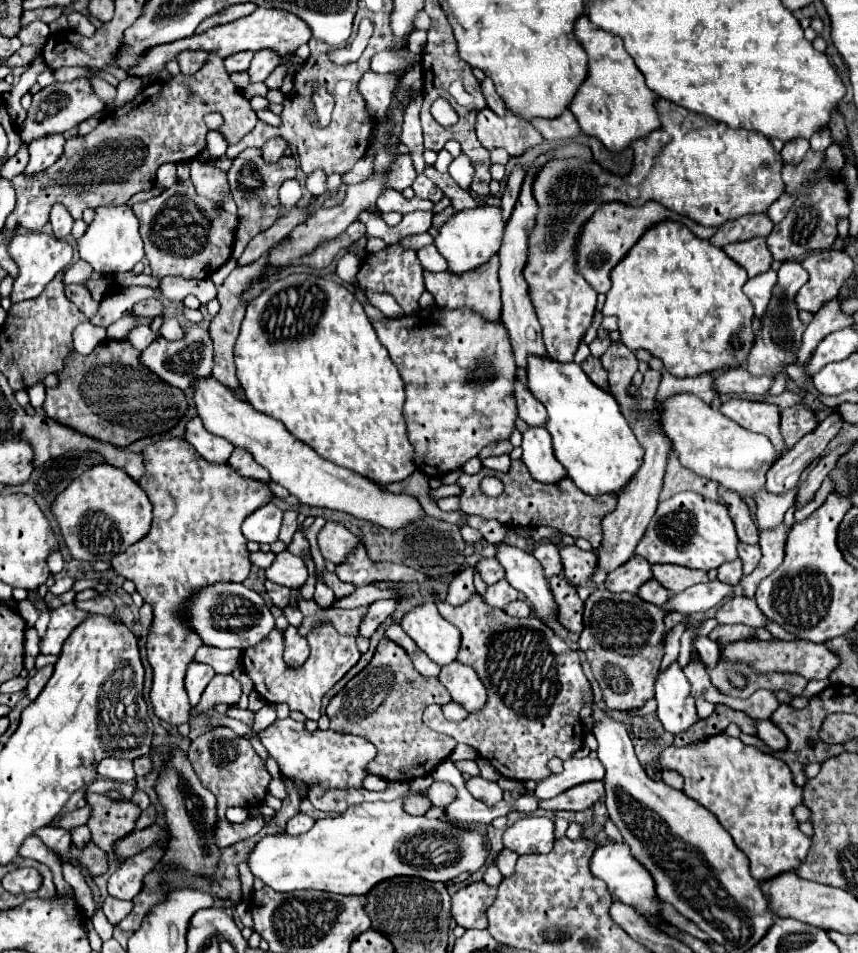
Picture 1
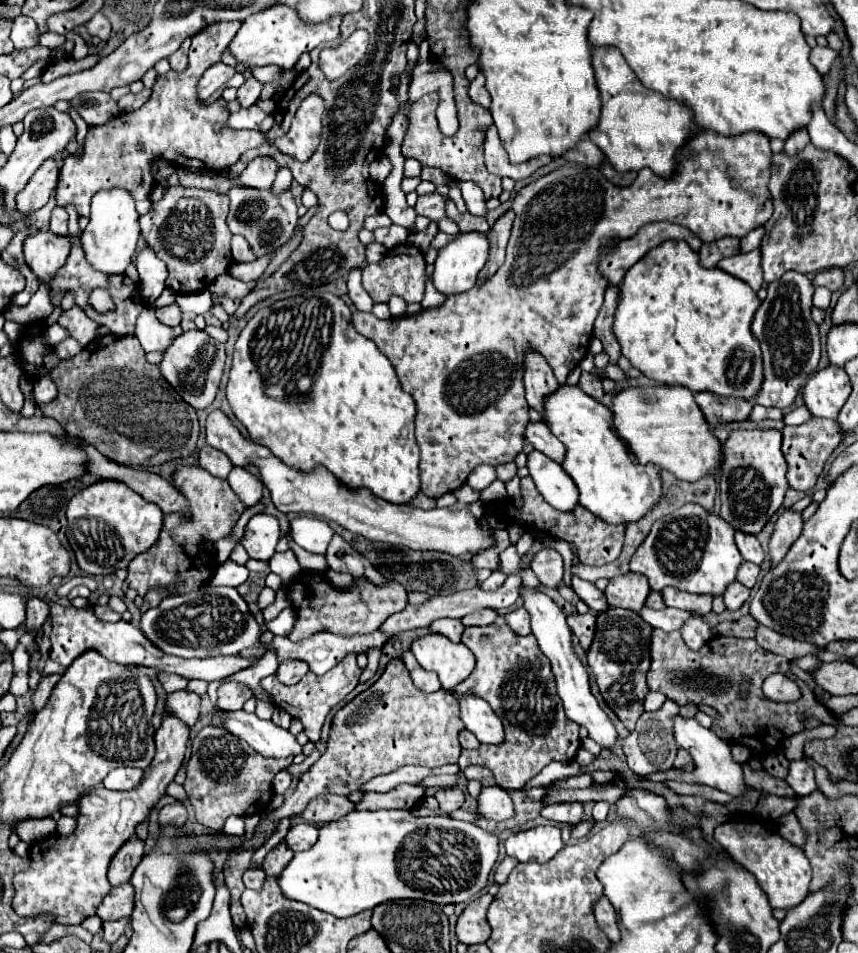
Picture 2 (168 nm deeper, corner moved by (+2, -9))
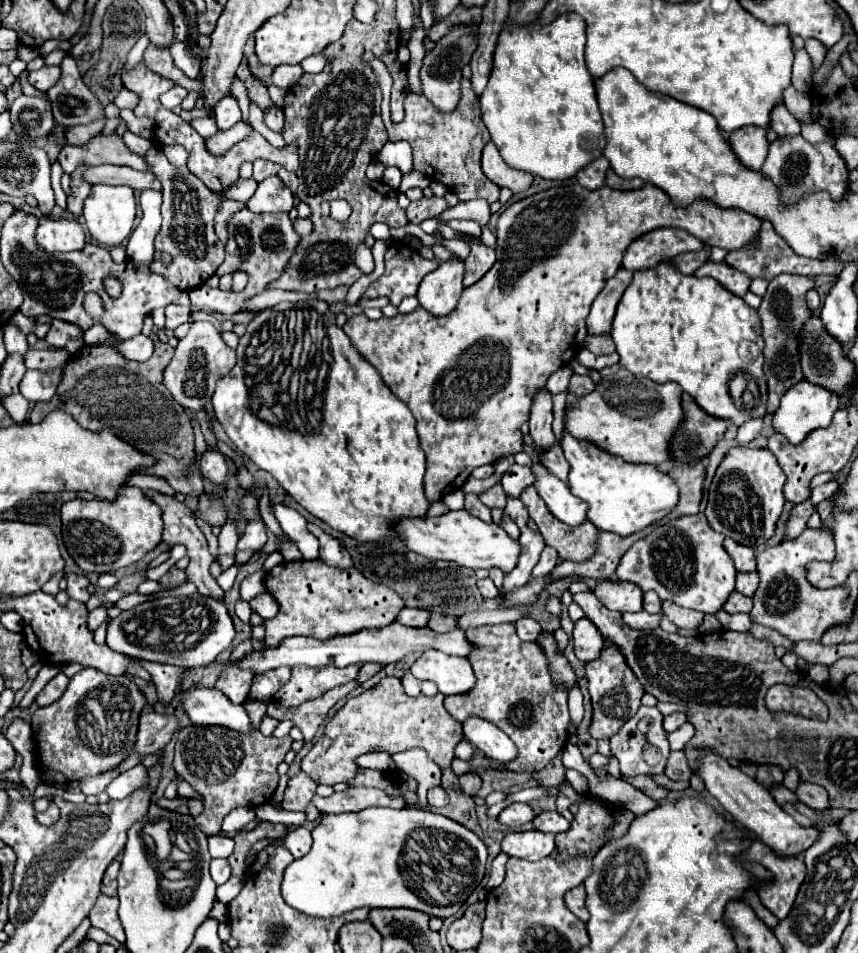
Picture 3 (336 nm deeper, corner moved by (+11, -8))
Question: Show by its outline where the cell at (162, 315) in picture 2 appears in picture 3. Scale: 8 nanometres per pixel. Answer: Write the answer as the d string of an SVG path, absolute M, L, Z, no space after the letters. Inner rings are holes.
M178 304L166 306L166 328L176 330L184 322L190 322L190 308L188 306L178 306Z

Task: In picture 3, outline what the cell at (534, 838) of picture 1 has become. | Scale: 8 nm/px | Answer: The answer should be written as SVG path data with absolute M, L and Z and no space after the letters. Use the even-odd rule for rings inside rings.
M538 830L508 832L502 840L502 852L522 860L542 860L554 854L554 850L554 834L542 834Z

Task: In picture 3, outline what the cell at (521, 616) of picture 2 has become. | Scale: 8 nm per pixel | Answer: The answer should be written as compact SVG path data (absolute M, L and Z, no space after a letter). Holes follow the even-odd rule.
M520 618L516 622L516 632L522 640L530 640L530 642L536 642L538 634L540 634L540 624L534 620L534 618Z

